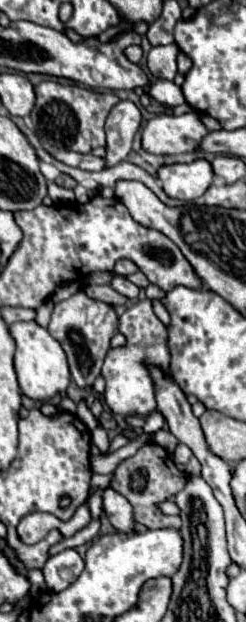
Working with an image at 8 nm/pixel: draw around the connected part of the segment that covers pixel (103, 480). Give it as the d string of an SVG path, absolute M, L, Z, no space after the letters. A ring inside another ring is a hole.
M93 473L90 480L89 496L93 495L94 492L96 492L99 489L104 489L106 487L109 487L112 477L113 477L113 473L110 473L108 475L99 475Z

